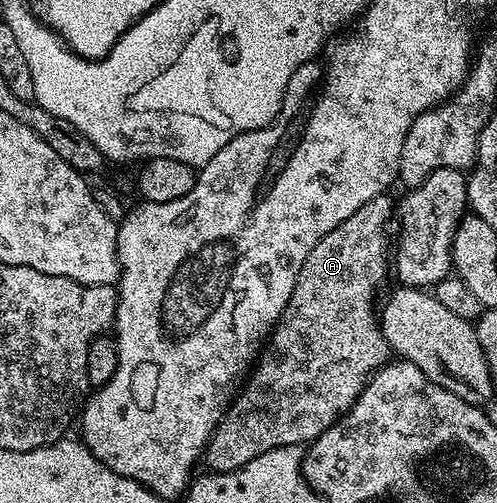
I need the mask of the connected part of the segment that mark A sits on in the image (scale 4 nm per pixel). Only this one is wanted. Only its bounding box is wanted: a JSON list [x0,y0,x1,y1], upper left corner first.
[204,193,396,474]

